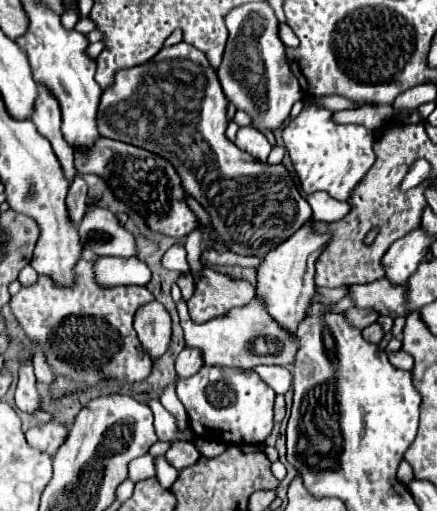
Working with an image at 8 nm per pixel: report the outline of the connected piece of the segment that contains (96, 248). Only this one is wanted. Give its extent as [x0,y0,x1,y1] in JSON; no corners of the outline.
[78,207,136,257]

